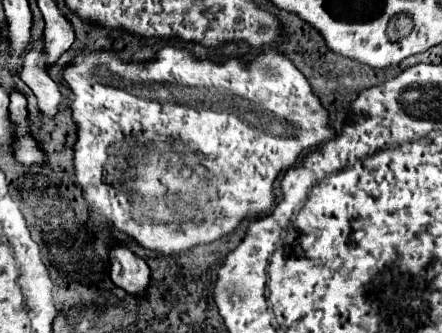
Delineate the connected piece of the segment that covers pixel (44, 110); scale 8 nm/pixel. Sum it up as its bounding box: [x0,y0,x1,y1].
[20,42,60,120]

